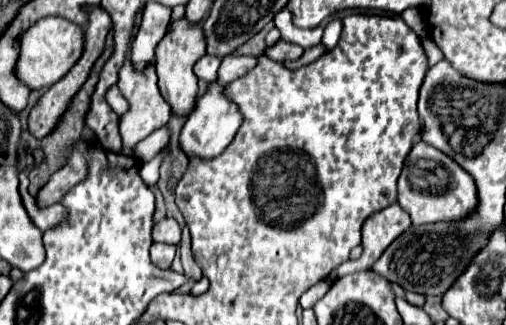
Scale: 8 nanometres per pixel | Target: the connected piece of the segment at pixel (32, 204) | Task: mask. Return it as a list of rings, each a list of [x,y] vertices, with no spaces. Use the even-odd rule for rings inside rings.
[[[22,177],[20,181],[20,195],[22,195],[22,201],[24,201],[24,207],[30,215],[30,219],[36,223],[36,227],[40,227],[42,231],[58,225],[58,221],[64,217],[64,207],[60,205],[50,205],[50,207],[40,207],[36,197],[32,197],[28,193],[28,181]]]

